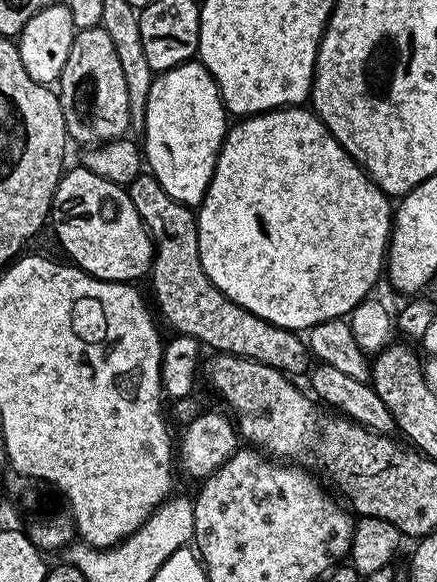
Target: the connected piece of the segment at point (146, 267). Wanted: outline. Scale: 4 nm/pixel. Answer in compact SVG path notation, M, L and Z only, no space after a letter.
M75 166L74 169L63 171L62 181L56 186L56 194L54 195L54 201L50 207L49 223L54 224L54 232L58 235L58 240L62 243L62 248L67 252L69 259L73 261L77 267L81 268L83 272L86 272L90 276L94 276L97 280L113 280L115 282L138 282L138 279L145 277L150 271L150 265L154 263L154 241L150 238L150 232L144 226L141 214L136 210L136 206L132 206L132 198L129 191L123 185L113 184L108 182L104 178L100 178L96 174L92 174L87 168L81 166Z

